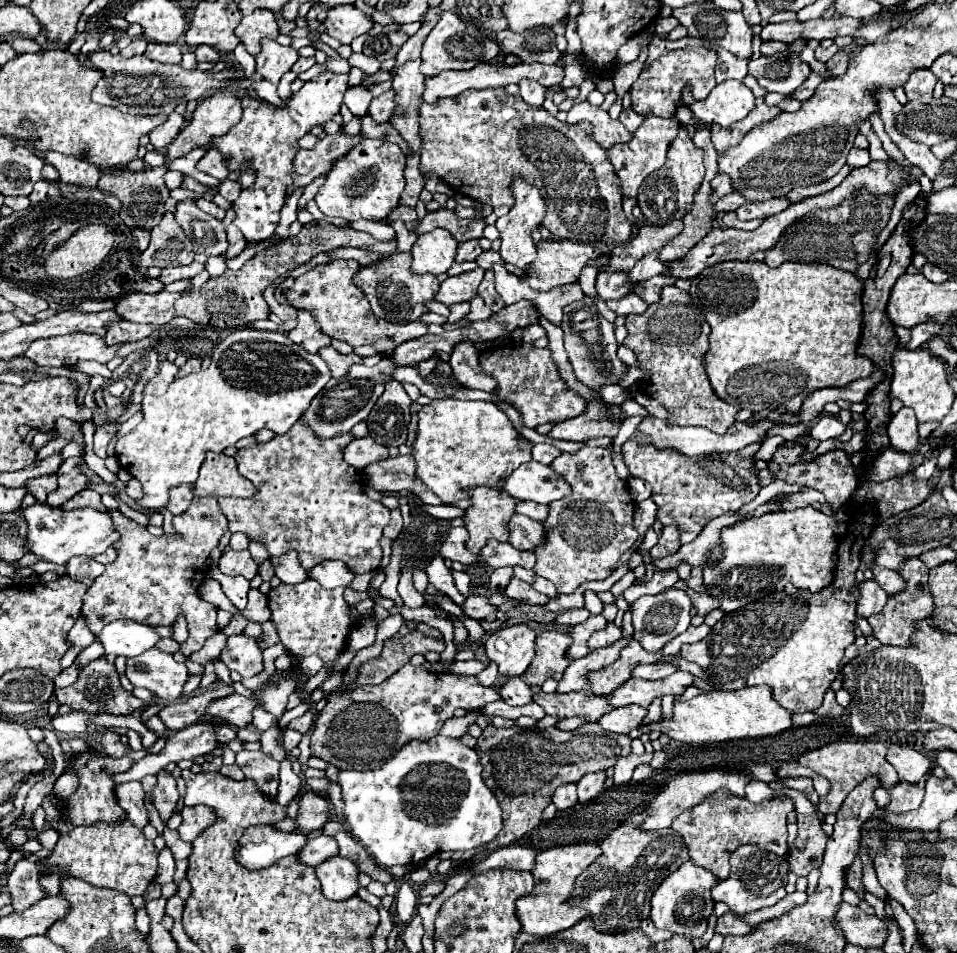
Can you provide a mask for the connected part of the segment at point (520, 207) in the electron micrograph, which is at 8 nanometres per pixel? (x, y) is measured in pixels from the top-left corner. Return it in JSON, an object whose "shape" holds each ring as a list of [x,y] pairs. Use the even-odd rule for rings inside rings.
{"shape":[[[522,176],[512,178],[510,190],[512,190],[512,196],[514,196],[514,204],[512,204],[510,212],[506,216],[498,218],[498,222],[496,222],[496,228],[498,228],[500,240],[502,240],[500,256],[506,264],[512,264],[516,268],[526,268],[526,264],[530,264],[536,256],[534,242],[532,242],[532,230],[542,226],[542,220],[546,218],[546,202],[542,200],[538,188],[528,184]]]}

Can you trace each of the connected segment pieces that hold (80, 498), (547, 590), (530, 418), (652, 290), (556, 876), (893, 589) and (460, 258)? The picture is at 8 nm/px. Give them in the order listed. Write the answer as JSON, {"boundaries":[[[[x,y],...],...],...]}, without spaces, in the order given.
{"boundaries":[[[[82,490],[82,492],[78,492],[78,496],[74,496],[74,498],[70,498],[62,508],[64,510],[76,510],[76,508],[86,508],[86,506],[90,506],[90,508],[94,508],[94,510],[106,510],[104,508],[104,504],[102,504],[102,500],[100,500],[100,494],[98,492],[94,492],[94,490]]],[[[534,576],[534,584],[532,584],[538,592],[542,592],[542,594],[546,594],[546,596],[556,596],[556,588],[554,588],[554,584],[550,584],[550,580],[546,580],[546,578],[542,578],[542,576]]],[[[506,342],[502,346],[482,350],[478,362],[482,366],[482,372],[498,382],[494,394],[512,404],[520,412],[522,424],[528,428],[536,428],[544,422],[562,422],[586,410],[586,402],[562,384],[548,348],[536,348],[526,342]]],[[[654,276],[654,278],[650,278],[650,280],[642,282],[642,284],[638,284],[638,286],[634,288],[634,294],[640,296],[644,302],[652,304],[652,302],[658,300],[660,288],[666,286],[666,284],[674,284],[674,282],[676,282],[674,276]]],[[[570,844],[570,846],[556,846],[544,852],[536,854],[536,864],[532,870],[534,876],[534,892],[520,896],[516,900],[516,916],[518,922],[522,926],[520,932],[524,934],[534,934],[534,936],[550,936],[554,932],[566,930],[570,926],[574,926],[578,920],[586,918],[588,912],[578,910],[578,908],[570,908],[566,904],[566,900],[572,894],[572,886],[578,874],[582,874],[592,860],[596,860],[600,854],[598,844]]],[[[874,568],[872,572],[874,572],[874,580],[876,580],[882,588],[886,588],[888,594],[900,592],[900,590],[904,588],[904,584],[906,584],[906,582],[900,578],[900,574],[894,572],[894,570],[888,570],[888,568]]],[[[466,240],[458,244],[458,254],[456,254],[456,262],[466,262],[466,260],[476,260],[482,254],[482,248],[478,244],[478,240]]]]}

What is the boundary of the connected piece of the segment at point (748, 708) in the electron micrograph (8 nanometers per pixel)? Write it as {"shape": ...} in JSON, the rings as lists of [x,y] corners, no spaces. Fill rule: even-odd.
{"shape":[[[748,686],[742,690],[712,690],[704,692],[692,700],[676,700],[672,718],[660,718],[658,722],[650,722],[650,730],[658,730],[668,734],[676,742],[684,744],[708,744],[708,742],[724,742],[724,740],[740,740],[740,738],[762,738],[770,734],[778,734],[792,726],[790,712],[782,708],[774,698],[770,688],[766,686]]]}

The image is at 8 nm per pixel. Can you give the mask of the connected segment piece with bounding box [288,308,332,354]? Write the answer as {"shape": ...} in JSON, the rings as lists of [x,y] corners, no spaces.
{"shape":[[[304,308],[298,310],[298,324],[294,330],[288,332],[288,338],[312,354],[316,354],[318,348],[328,346],[332,342],[332,338],[320,330],[320,324],[316,322],[314,314]]]}

